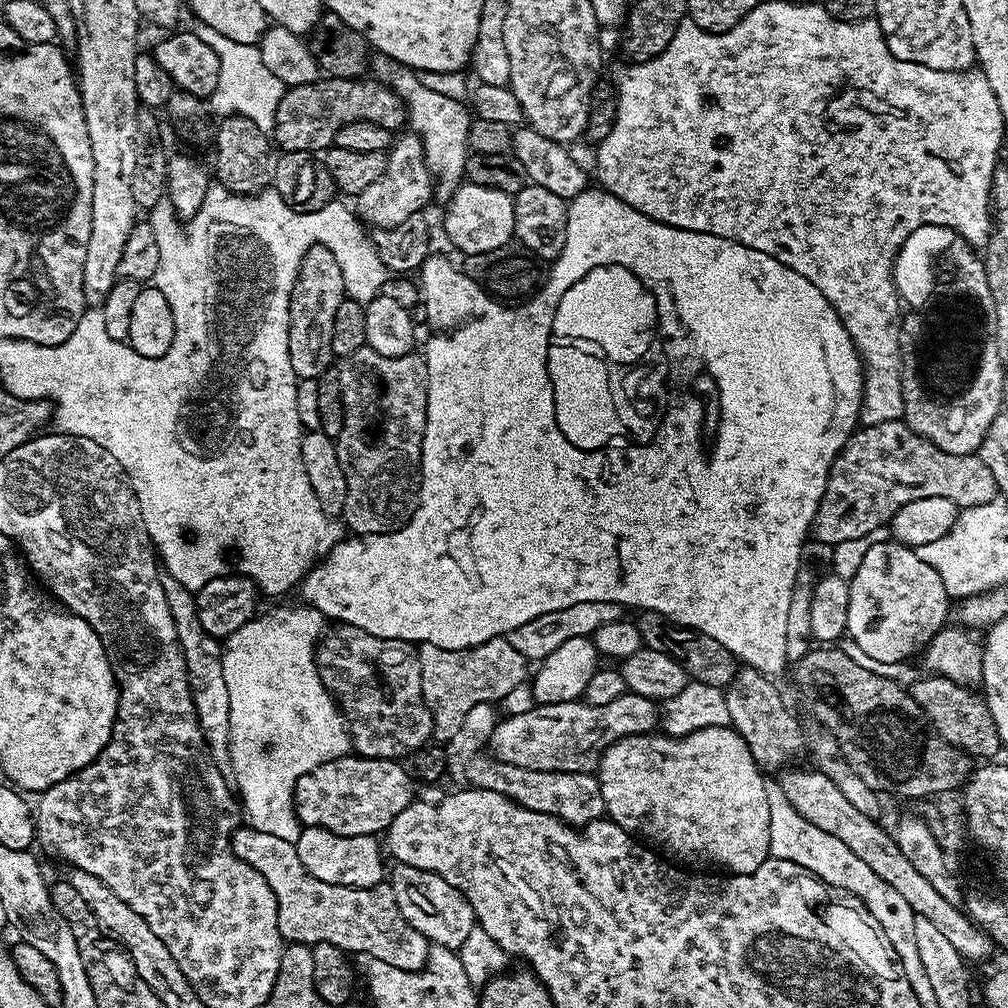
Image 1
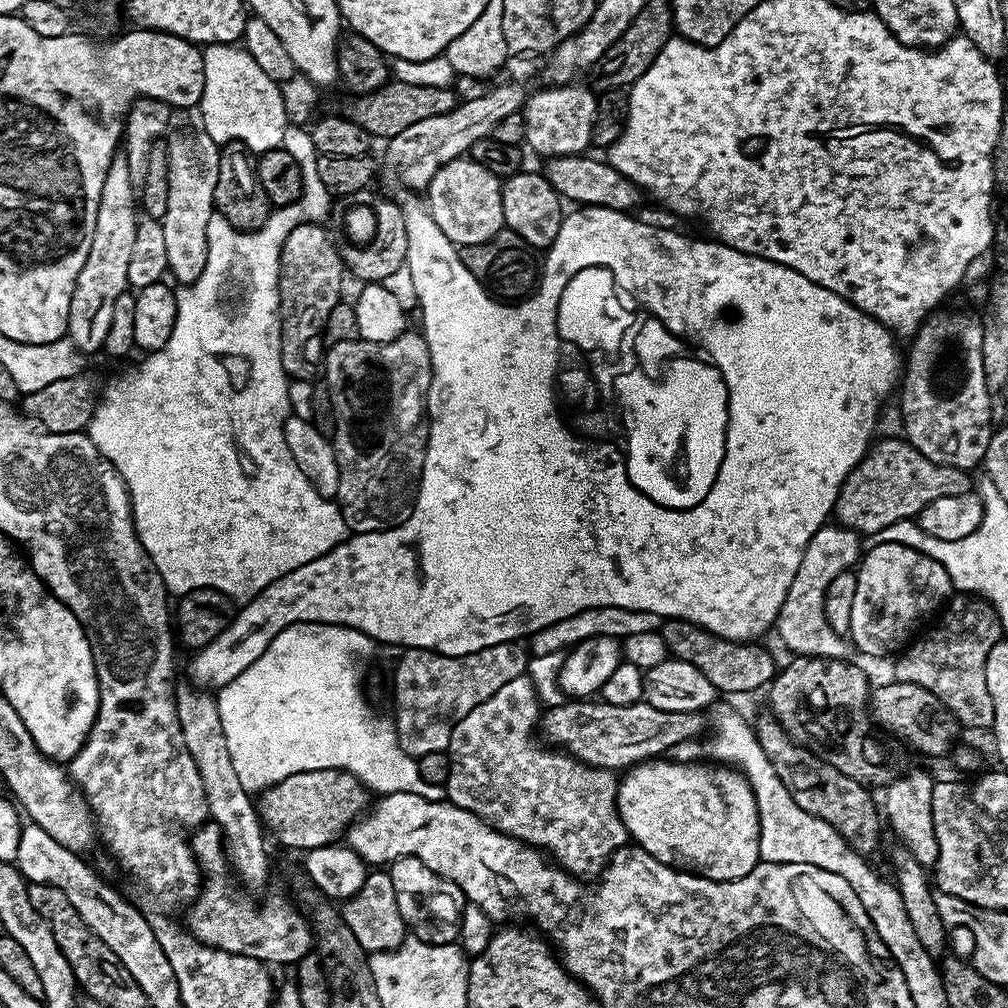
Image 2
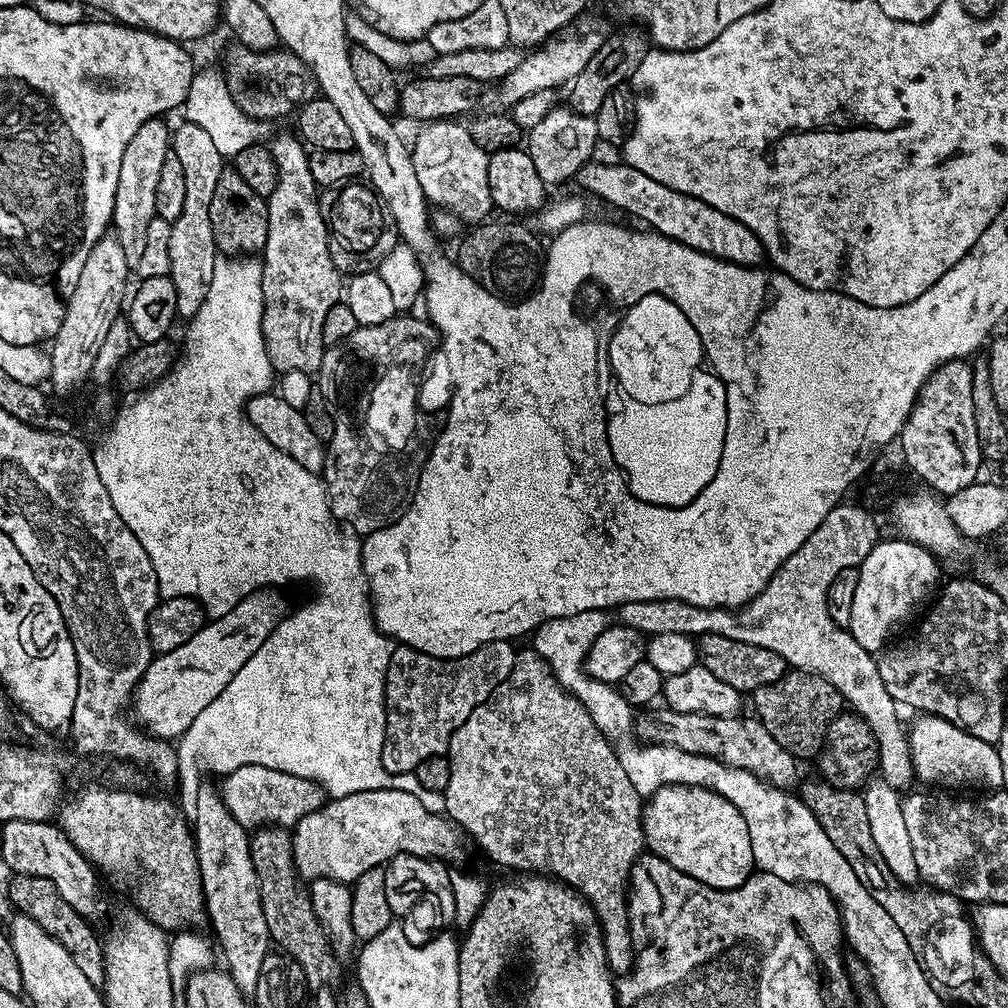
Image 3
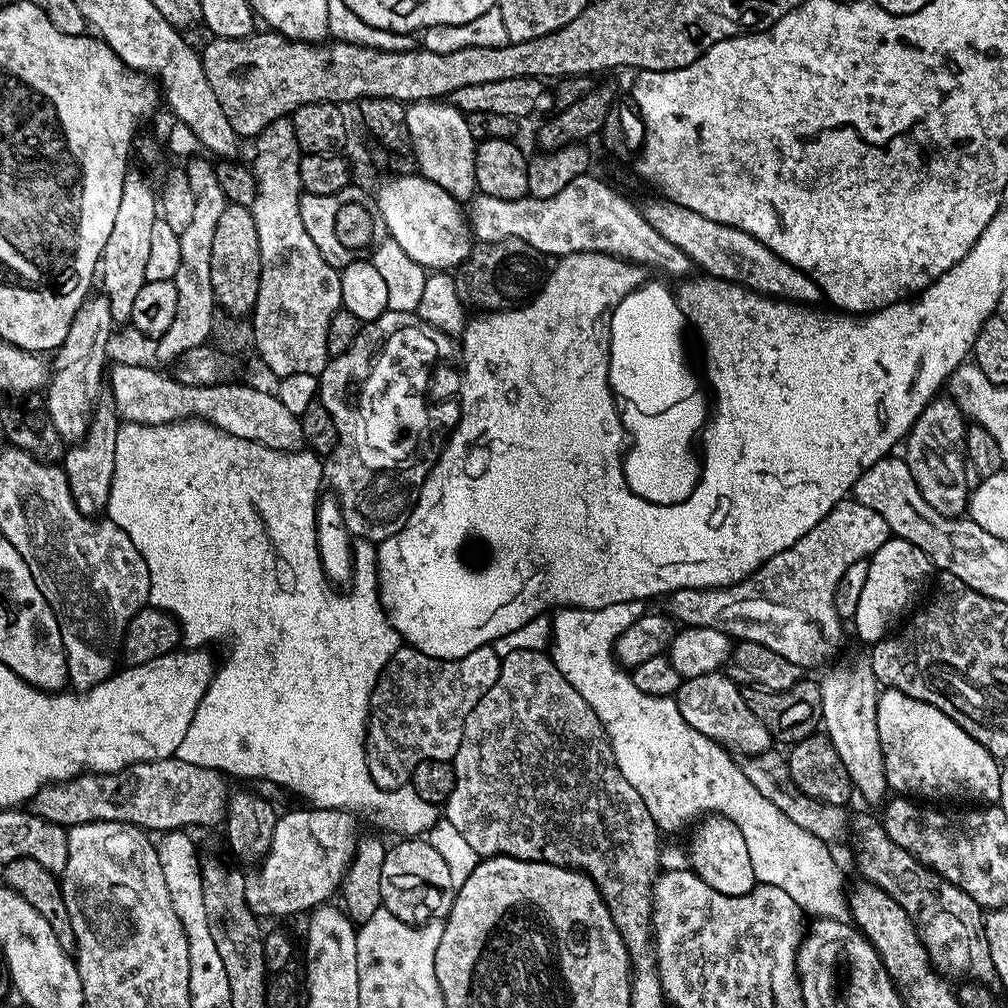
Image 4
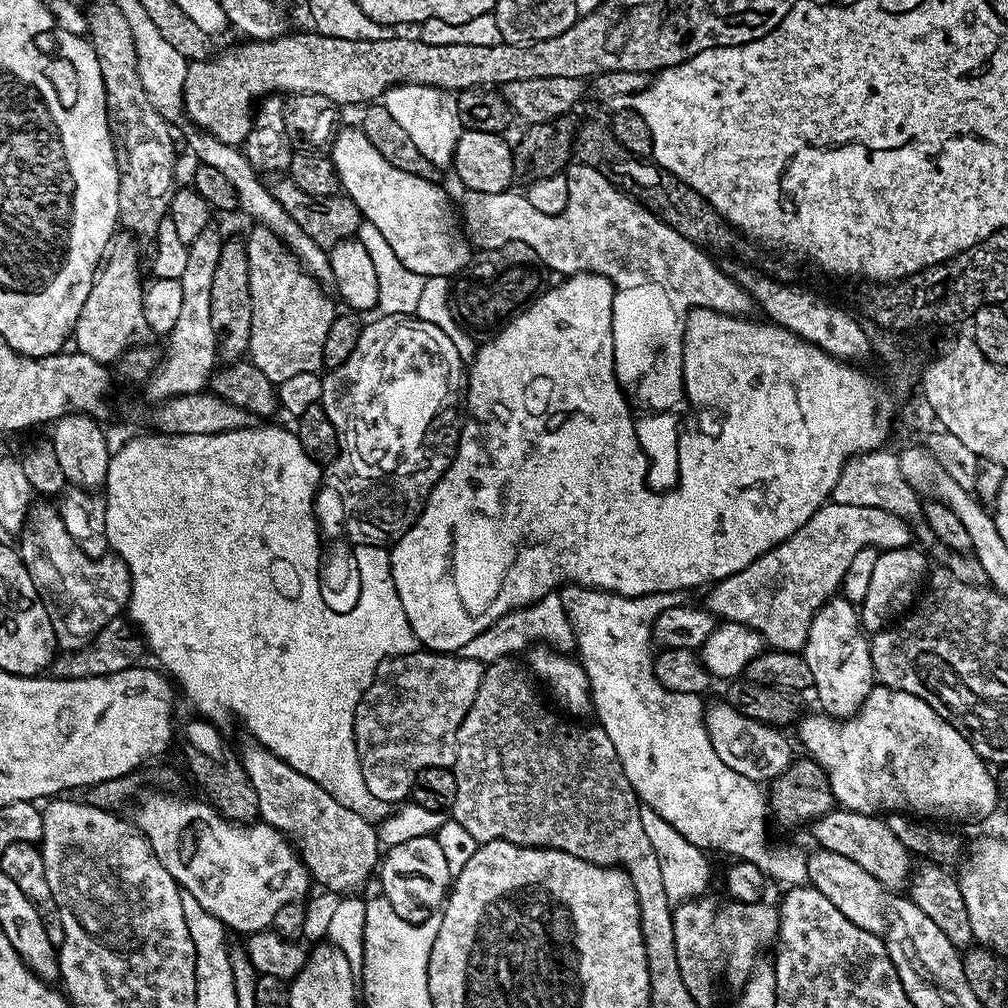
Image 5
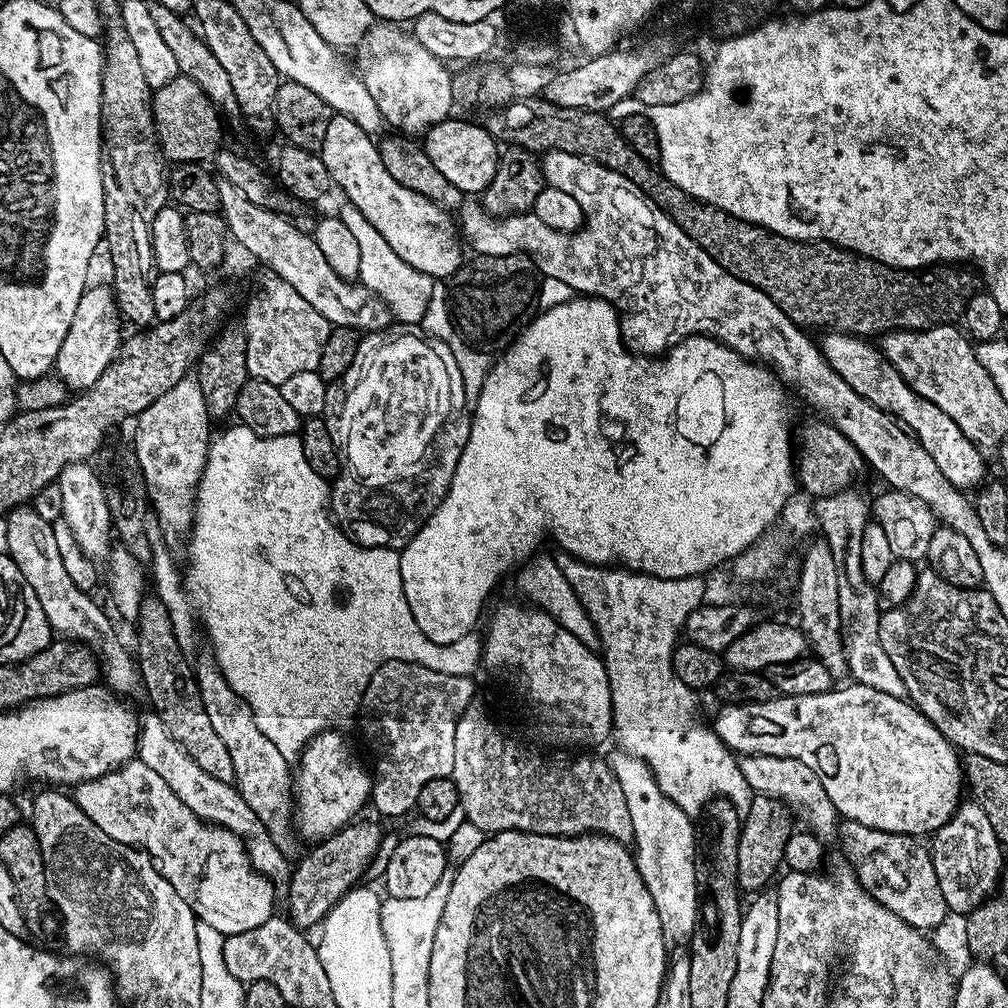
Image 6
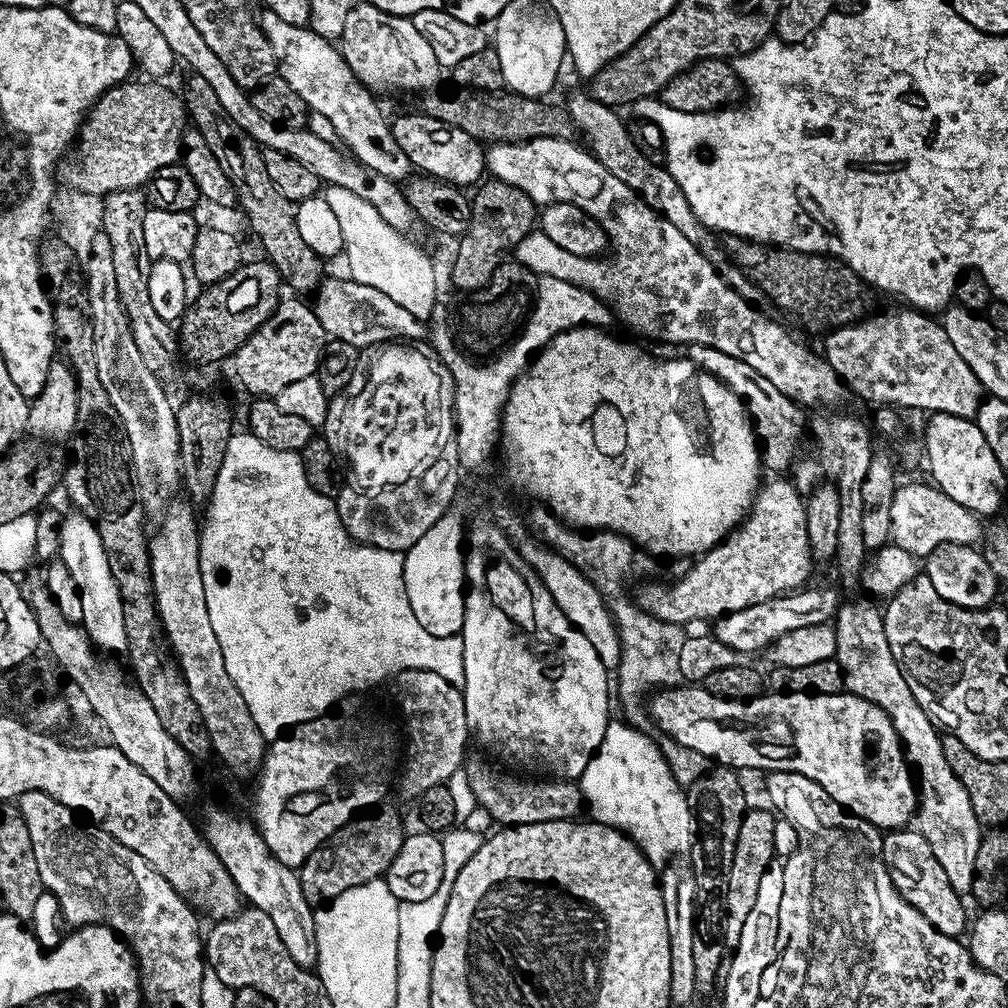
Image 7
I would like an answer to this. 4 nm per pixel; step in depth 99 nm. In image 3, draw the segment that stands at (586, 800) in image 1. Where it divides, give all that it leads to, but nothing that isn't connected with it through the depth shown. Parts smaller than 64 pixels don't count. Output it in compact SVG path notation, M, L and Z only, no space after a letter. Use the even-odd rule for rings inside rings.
M520 650L516 654L514 670L510 670L506 679L468 715L466 722L462 722L462 726L458 726L458 730L454 730L446 753L450 762L450 786L446 786L443 796L448 819L459 825L465 833L468 831L496 863L505 864L508 868L525 868L523 871L528 874L555 877L560 883L576 889L592 905L596 911L596 917L600 919L600 929L604 931L604 945L609 961L621 960L625 966L628 966L634 960L632 931L628 917L628 890L632 865L640 859L646 848L644 817L642 815L642 797L638 794L638 790L634 790L626 770L622 770L622 762L617 749L615 747L612 749L608 744L611 744L609 737L604 735L601 725L588 713L586 706L582 706L582 702L578 702L578 698L570 695L556 681L556 675L552 673L545 660L534 651L525 650L523 652Z

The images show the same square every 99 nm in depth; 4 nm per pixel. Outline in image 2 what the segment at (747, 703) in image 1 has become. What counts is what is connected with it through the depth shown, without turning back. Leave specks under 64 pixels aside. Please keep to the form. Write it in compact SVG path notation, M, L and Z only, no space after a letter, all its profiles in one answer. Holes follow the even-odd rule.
M765 714L760 721L755 721L754 731L756 741L760 743L762 750L766 750L766 758L770 758L778 778L782 778L782 786L790 790L794 802L798 802L798 806L802 806L806 814L822 818L822 822L834 826L834 830L842 834L842 838L847 840L854 851L865 858L871 857L871 852L876 848L876 839L880 836L880 822L882 826L877 801L875 804L868 793L871 791L854 778L842 774L842 770L838 770L821 756L815 756L809 748L797 744L775 716Z

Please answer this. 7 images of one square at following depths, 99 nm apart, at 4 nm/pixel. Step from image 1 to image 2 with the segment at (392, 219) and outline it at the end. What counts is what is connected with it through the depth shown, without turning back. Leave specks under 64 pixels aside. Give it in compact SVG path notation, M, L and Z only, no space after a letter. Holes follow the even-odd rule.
M523 83L500 84L473 100L457 103L454 110L446 114L438 114L438 118L425 118L422 122L414 122L410 130L402 130L402 134L391 137L388 144L388 160L400 180L408 188L427 189L428 183L438 174L438 170L446 162L461 159L471 153L474 142L491 137L494 126L502 122L502 118L510 118L510 114L521 111L526 103L526 91Z

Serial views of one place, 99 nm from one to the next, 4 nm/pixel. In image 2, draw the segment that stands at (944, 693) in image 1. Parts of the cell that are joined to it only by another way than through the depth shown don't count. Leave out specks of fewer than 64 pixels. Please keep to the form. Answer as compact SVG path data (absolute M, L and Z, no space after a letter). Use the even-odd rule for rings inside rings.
M890 681L883 687L876 687L869 697L869 711L871 719L876 723L884 724L885 728L898 734L914 749L928 756L944 755L953 738L955 721L944 712L941 712L941 702L936 695L931 694L925 687L914 683ZM940 711L942 714L938 713ZM928 726L928 730L920 730Z

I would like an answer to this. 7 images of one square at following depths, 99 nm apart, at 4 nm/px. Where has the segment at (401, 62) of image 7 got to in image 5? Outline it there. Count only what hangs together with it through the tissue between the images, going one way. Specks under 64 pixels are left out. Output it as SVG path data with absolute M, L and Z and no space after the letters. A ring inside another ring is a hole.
M395 84L384 93L382 102L386 110L390 110L394 122L401 124L402 130L410 134L414 146L422 150L422 158L429 160L437 170L447 169L451 165L462 129L458 118L458 102L449 89L421 84Z

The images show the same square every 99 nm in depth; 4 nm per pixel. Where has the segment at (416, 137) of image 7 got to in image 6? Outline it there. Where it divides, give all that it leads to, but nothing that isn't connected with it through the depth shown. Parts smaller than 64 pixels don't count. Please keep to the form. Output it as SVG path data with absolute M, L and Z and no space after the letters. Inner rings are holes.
M456 119L443 120L427 129L422 136L424 149L430 162L434 162L434 166L438 166L438 171L447 180L454 182L454 186L458 186L460 192L483 193L484 188L490 186L490 182L498 170L502 155L501 149L496 149L499 148L498 141L489 134L483 123L471 124L468 120Z

